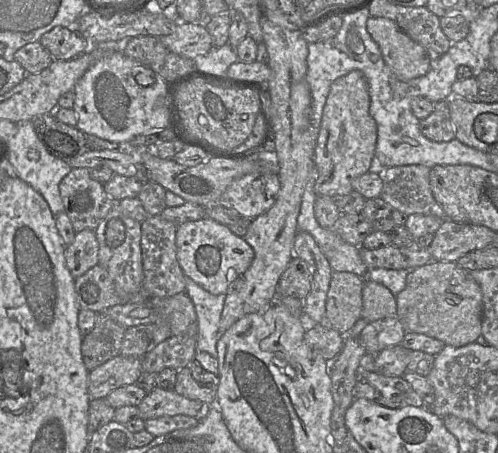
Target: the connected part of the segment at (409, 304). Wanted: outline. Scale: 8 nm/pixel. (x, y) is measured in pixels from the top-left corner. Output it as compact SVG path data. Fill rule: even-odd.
M430 261L409 270L406 286L396 296L397 318L407 333L438 339L445 345L462 347L477 341L482 331L480 286L457 262Z

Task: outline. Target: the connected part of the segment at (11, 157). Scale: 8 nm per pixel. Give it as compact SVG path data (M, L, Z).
M20 121L16 124L17 133L9 142L4 143L6 160L8 160L13 167L14 175L36 190L46 200L52 214L57 216L64 212L59 184L72 168L66 162L49 153L37 137L31 121Z

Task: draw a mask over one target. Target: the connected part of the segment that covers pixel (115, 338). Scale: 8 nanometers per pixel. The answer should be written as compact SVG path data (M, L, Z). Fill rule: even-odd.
M97 314L92 331L82 338L82 358L89 371L120 354L125 331L108 316Z

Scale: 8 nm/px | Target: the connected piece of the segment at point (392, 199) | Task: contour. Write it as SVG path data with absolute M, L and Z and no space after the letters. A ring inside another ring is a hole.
M407 165L380 169L383 188L379 197L393 210L407 216L422 214L446 219L431 191L431 168L424 165Z

